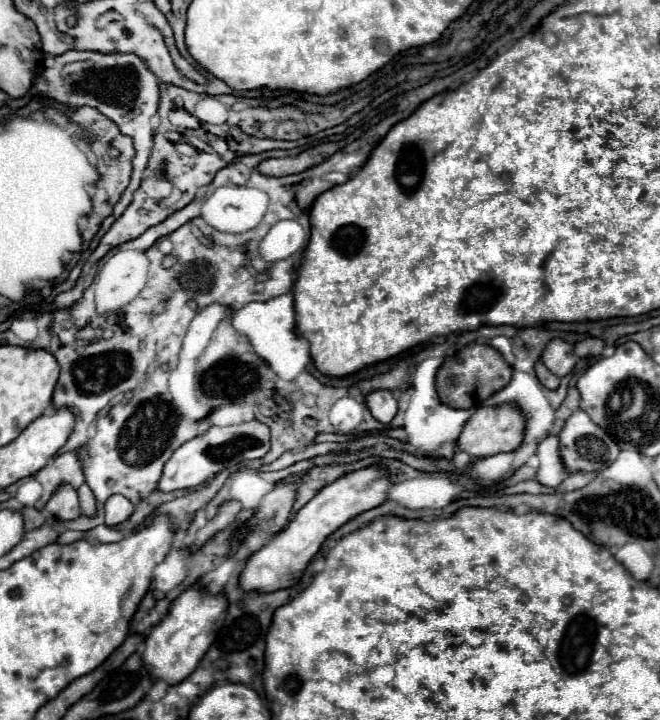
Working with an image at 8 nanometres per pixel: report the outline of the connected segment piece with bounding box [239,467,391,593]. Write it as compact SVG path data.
M367 467L361 471L353 471L333 481L329 487L323 487L305 507L297 511L293 519L289 519L287 527L279 531L271 543L255 551L245 569L239 575L239 587L245 593L273 593L277 589L287 589L299 583L305 567L317 555L323 541L345 525L349 519L381 505L385 501L385 491L391 487L387 473L383 467Z

